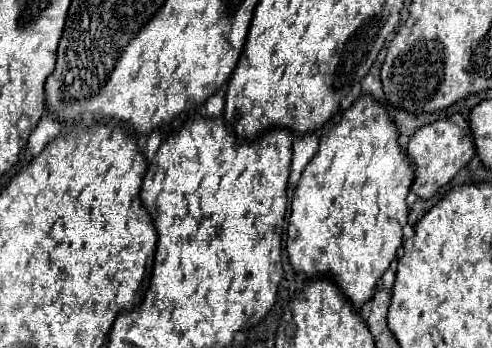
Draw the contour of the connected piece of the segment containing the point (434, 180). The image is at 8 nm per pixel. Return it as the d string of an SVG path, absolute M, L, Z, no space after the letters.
M455 114L455 120L447 118L447 120L437 120L421 126L409 140L407 156L415 164L415 182L411 190L419 198L429 200L475 156L475 142L473 142L473 132L469 128L469 122L461 114Z

